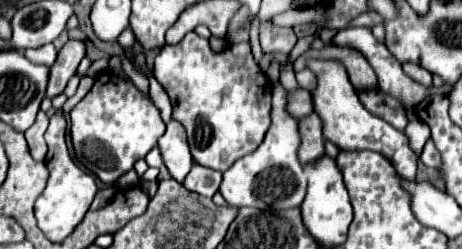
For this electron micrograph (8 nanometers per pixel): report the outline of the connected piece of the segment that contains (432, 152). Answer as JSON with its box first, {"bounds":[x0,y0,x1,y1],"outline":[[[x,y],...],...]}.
{"bounds":[420,141,442,169],"outline":[[[428,141],[428,143],[424,145],[424,151],[422,151],[420,159],[422,159],[422,163],[424,163],[426,167],[430,167],[430,169],[438,169],[438,165],[442,165],[442,163],[440,163],[442,159],[438,157],[438,149],[432,145],[432,141]]]}

